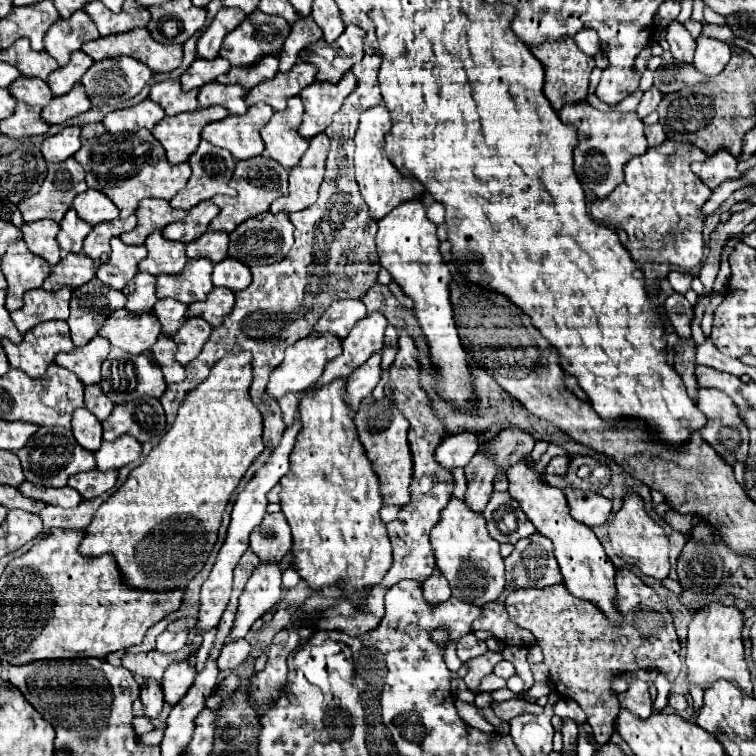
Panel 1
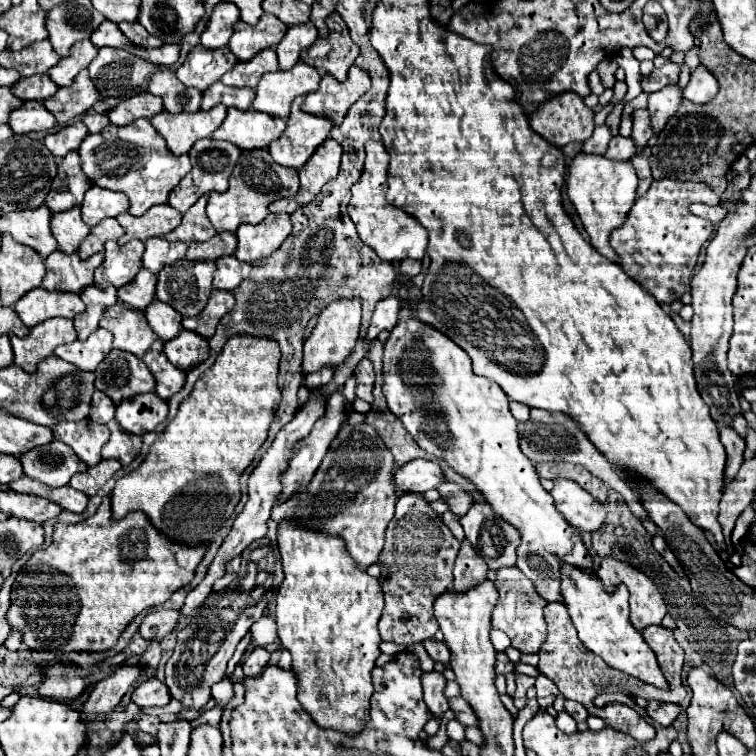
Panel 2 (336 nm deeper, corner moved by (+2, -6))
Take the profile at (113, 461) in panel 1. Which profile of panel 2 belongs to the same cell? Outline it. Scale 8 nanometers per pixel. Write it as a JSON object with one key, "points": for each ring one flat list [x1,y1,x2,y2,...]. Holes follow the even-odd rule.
{"points":[[114,419,108,423,108,429,110,429,110,439,102,447,102,459,116,459,122,463,122,467,130,465,140,453,142,439,138,435,128,435]]}

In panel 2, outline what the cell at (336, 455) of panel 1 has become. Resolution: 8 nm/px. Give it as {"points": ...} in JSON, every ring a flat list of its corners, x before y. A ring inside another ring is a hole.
{"points":[[278,523,278,549,286,575,276,595,278,639,284,649,292,653,292,667,300,681,298,701,320,727,332,727,352,735,360,733,368,719,370,697,374,693,370,673,380,655,378,645,382,641,378,635,378,619,384,607,380,579,368,575,368,571,348,555,344,539,324,535,300,523]]}

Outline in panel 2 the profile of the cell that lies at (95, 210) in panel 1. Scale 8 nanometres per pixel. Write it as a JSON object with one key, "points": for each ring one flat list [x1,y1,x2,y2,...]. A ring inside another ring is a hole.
{"points":[[92,185,86,191,84,203,82,203,82,219,88,227,94,227,102,219,116,217,124,211,128,211,128,197,124,193,102,189,98,185]]}

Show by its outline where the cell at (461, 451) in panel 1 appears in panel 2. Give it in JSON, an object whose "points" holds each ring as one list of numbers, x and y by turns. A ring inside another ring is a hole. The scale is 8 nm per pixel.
{"points":[[414,459,404,467,396,469,394,473,396,489,398,491,412,491,412,493,426,493,428,489,440,487,444,483,444,473,438,463,428,459]]}

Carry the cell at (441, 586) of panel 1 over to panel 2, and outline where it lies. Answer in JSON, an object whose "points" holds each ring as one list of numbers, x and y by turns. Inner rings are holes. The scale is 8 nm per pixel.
{"points":[[440,671,422,673,422,687,424,687,424,703,436,715,442,717,448,711,448,699,444,695,446,677]]}

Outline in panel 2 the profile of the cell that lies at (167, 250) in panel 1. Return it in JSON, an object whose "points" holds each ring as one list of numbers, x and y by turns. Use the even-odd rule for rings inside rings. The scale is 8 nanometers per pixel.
{"points":[[152,237,144,241,146,251,142,255,142,267,148,269,150,273,158,273,166,265,172,265,180,259,184,259,186,253,186,243,170,243,162,237]]}

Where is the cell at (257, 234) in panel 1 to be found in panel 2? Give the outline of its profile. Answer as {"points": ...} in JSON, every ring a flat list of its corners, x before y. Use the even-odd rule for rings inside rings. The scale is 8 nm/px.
{"points":[[270,213,258,225,240,225,236,231,238,247,234,255,246,263,270,257,290,235,290,227,290,215,286,213]]}

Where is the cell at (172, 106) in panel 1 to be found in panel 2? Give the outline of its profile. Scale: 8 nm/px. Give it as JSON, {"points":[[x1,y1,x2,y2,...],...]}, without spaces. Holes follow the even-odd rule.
{"points":[[166,69,166,71,158,71,156,75,152,75,148,91,152,95,162,97,164,101,164,109,168,113,180,113,180,111,198,111,200,109,200,97,202,93,198,89,188,89,184,87,174,71],[186,105,186,107,184,107]]}

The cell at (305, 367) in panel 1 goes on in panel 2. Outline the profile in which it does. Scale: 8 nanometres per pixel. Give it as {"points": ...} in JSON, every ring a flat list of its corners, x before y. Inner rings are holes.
{"points":[[332,301,318,317,318,325,314,327,312,335,304,343,304,361,302,361,302,373,316,373,324,367,336,369,346,361,346,357,352,353,354,345,360,339,360,301]]}

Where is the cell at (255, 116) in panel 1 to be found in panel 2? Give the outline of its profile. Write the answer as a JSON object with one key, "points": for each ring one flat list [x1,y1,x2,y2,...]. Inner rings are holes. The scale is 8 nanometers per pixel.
{"points":[[228,109,224,123,212,133,214,139,224,139,242,151,254,151,268,147,282,131,286,123,280,117,260,113,256,109,238,111]]}

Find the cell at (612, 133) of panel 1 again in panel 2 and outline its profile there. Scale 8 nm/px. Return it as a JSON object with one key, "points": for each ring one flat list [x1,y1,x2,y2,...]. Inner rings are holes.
{"points":[[578,153,570,165,568,165,568,179,566,179,566,189,568,197,576,207,576,213,590,235,590,243,598,253,602,253,610,261,618,261,614,249,608,243,608,235,612,229,620,227,636,201,636,169,632,167,630,161,616,163,612,159,606,159,604,155,592,155,592,153]]}

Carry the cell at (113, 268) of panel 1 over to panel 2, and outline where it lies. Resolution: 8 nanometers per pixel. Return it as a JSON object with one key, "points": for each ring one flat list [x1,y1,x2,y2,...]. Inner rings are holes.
{"points":[[116,241,106,243,104,263,102,263,102,279,114,287,122,287,130,283,140,271,140,259,144,253,142,241,128,241,126,245,118,245]]}

